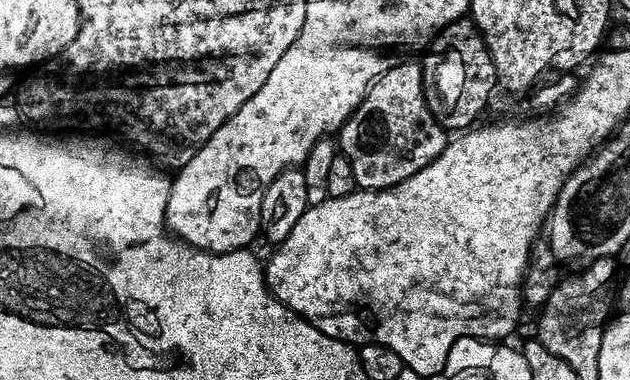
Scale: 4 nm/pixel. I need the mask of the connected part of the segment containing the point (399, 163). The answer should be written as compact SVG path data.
M402 59L398 65L391 67L383 76L370 85L359 107L345 120L345 126L339 131L340 152L351 163L355 183L359 189L386 189L403 179L411 179L427 163L431 163L447 144L447 130L431 115L423 91L421 66L416 60Z

